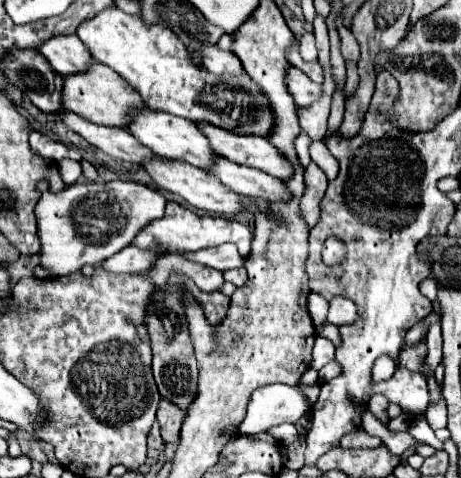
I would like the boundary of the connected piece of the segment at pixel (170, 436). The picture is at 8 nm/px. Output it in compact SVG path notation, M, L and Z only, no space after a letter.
M162 399L158 405L156 419L160 423L160 433L162 433L164 443L176 445L180 441L180 427L182 427L184 411L174 407L174 403L170 403L168 399Z

